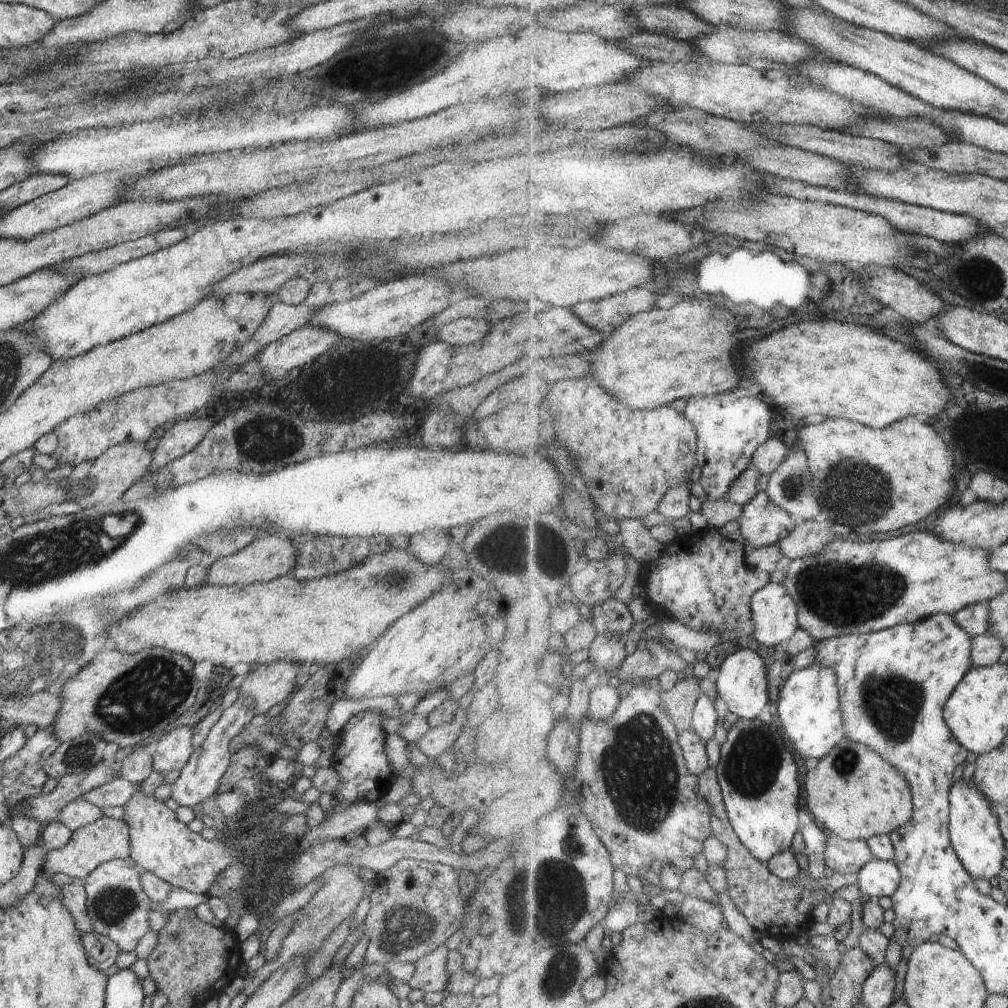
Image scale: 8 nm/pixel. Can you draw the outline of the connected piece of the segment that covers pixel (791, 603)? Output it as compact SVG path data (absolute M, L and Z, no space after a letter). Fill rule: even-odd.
M771 582L761 588L752 599L753 618L756 620L756 632L754 637L764 647L787 645L789 640L796 636L800 630L800 610L792 594L784 584Z

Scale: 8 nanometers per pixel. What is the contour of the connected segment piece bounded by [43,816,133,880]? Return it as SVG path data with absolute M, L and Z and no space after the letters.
M102 816L100 820L72 831L70 842L66 846L47 851L43 870L46 870L48 874L62 872L70 878L85 880L95 868L114 859L126 860L126 862L133 864L133 860L130 858L128 825L124 819L114 820L114 818Z

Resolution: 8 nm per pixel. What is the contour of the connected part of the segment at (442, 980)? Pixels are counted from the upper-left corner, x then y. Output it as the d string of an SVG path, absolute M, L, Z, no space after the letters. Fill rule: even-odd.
M442 945L434 952L430 952L428 956L416 961L415 972L407 982L410 988L416 988L425 993L446 993L450 975L446 970L447 954L448 948Z

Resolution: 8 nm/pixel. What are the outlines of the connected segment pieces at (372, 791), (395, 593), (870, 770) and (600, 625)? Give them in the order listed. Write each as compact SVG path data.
M366 710L366 712L357 713L352 716L348 723L342 729L340 744L332 756L331 767L338 772L340 776L340 790L334 795L336 806L326 814L346 810L348 806L354 806L358 802L376 802L385 796L392 785L396 782L397 776L394 776L390 762L386 758L385 740L387 733L384 728L384 718L390 718L386 712L378 710Z
M392 547L386 554L375 554L336 576L300 581L289 575L242 587L205 584L200 588L178 588L174 592L158 596L140 610L130 612L128 618L124 616L124 620L118 620L110 630L110 638L116 640L115 651L120 654L134 654L144 648L160 646L164 650L188 656L192 662L210 661L213 665L229 669L236 664L244 663L254 667L278 660L294 662L306 669L315 664L334 664L354 652L360 652L364 646L370 646L382 632L386 632L400 616L426 602L436 592L436 588L450 584L452 578L449 569L442 570L431 564L422 564L410 554L410 550Z
M844 739L808 773L806 798L809 812L831 834L850 841L870 840L876 835L892 834L912 820L915 802L908 784L908 778L880 754Z
M617 598L604 600L604 604L594 606L593 612L595 626L599 634L627 636L636 623L629 605Z

